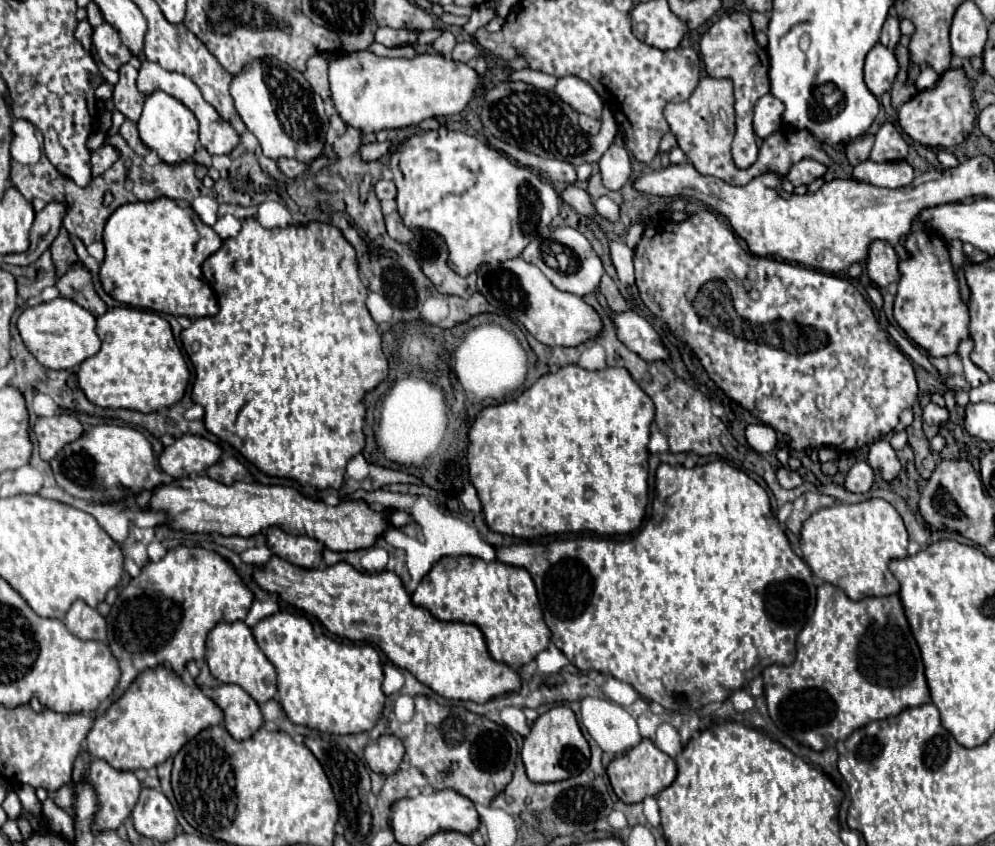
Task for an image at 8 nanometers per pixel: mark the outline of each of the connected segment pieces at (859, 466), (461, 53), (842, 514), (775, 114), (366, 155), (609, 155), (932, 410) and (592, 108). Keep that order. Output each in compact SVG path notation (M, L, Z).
M856 462L852 470L844 478L844 488L850 492L868 492L874 484L874 470L868 466L868 462Z
M460 42L452 50L452 58L458 60L458 62L468 62L468 60L472 60L476 56L478 56L478 50L476 50L474 42Z
M880 498L822 508L804 522L800 532L800 550L806 564L818 578L842 588L850 600L896 594L900 584L892 576L888 562L906 558L906 546L908 534L900 514Z
M772 94L762 96L754 108L754 132L760 138L768 138L782 126L782 102Z
M386 140L386 142L374 142L374 144L366 144L360 152L362 152L364 160L378 160L384 154L390 152L390 146L392 146L390 140Z
M612 144L598 162L604 186L608 190L620 190L630 180L630 158L626 148Z
M930 402L922 408L922 420L928 424L944 424L948 420L948 410Z
M564 76L558 80L556 84L556 94L566 102L570 104L576 112L582 112L590 118L596 118L600 120L602 118L602 100L600 96L596 94L596 90L580 80L578 76Z

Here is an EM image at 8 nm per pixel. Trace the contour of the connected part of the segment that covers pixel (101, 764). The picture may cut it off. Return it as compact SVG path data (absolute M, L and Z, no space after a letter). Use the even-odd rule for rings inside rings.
M92 760L88 780L98 794L98 814L94 816L94 830L114 830L132 812L138 802L142 784L130 770L116 770L106 760Z

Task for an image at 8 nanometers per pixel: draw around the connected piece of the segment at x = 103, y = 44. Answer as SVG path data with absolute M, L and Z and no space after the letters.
M108 22L94 28L92 42L94 42L94 48L98 52L100 62L110 70L118 70L120 66L124 66L132 58L130 50L120 42L118 32Z

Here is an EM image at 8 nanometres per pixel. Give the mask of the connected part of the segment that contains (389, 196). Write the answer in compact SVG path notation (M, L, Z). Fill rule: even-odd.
M380 180L374 186L374 190L376 190L376 196L380 200L394 200L396 198L396 186L394 186L392 180Z

